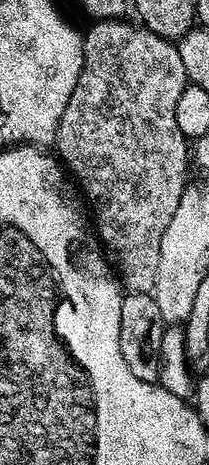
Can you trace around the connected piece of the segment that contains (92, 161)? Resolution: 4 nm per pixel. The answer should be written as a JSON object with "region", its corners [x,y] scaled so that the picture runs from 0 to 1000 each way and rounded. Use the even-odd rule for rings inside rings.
{"region":[[[455,43],[431,49],[435,58],[407,65],[397,73],[397,144],[368,181],[311,224],[311,241],[292,241],[292,258],[273,267],[254,314],[258,320],[282,320],[278,346],[316,359],[368,400],[368,389],[378,389],[373,406],[388,417],[388,406],[397,406],[392,424],[445,462],[445,486],[464,497],[464,510],[560,583],[574,609],[627,628],[722,628],[737,626],[751,602],[751,559],[770,542],[770,508],[789,508],[789,490],[809,490],[809,473],[828,473],[828,456],[847,456],[847,439],[866,439],[866,422],[904,398],[904,385],[895,385],[904,299],[876,290],[866,275],[847,275],[847,206],[866,206],[880,187],[904,181],[904,170],[885,155],[885,138],[866,138],[856,101],[823,84],[737,73],[699,56],[651,52],[641,45],[632,45],[636,49],[589,45],[608,43]]]}

